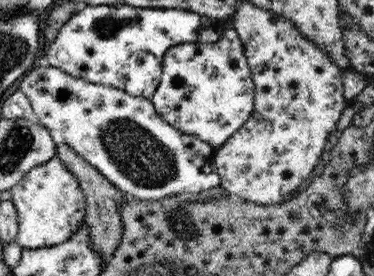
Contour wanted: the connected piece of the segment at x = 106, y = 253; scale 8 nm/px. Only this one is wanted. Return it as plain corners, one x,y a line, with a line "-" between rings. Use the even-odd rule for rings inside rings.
57,145
56,155
68,166
68,169
76,176
78,184
82,188
86,200
85,223
89,227
89,242
94,251
97,251
103,259
108,259
120,245
123,220
122,207
126,204
128,195
116,189
96,168
92,167
82,156
66,145

